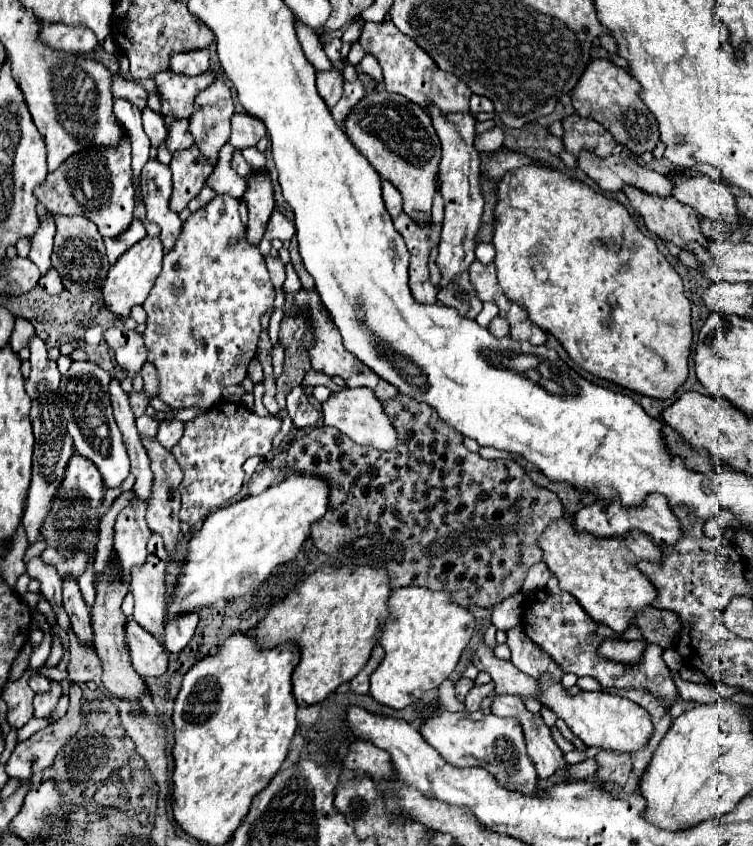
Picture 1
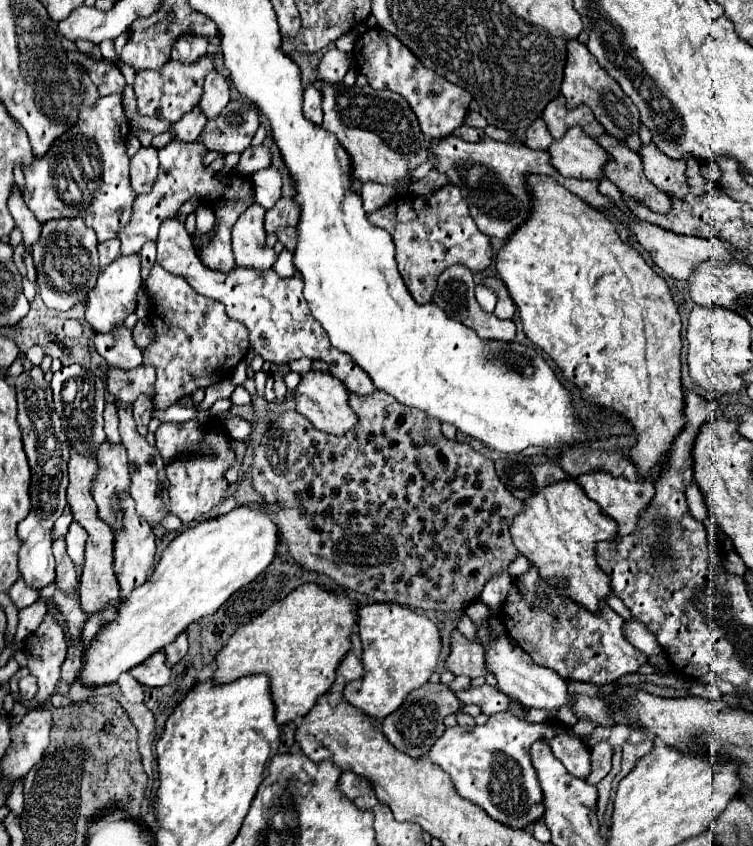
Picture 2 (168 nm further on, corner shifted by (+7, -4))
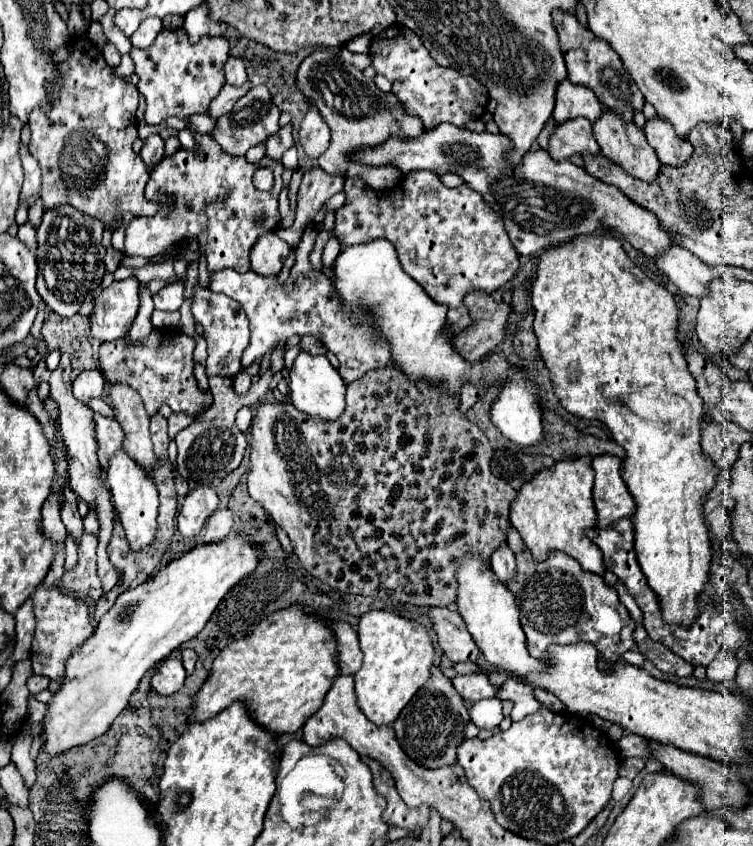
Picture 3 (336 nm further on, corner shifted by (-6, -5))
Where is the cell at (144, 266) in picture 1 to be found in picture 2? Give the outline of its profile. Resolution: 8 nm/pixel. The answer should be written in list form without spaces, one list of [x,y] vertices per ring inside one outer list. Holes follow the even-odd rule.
[[[128,255],[118,257],[114,263],[110,263],[98,277],[96,287],[88,293],[86,301],[86,321],[96,333],[106,333],[124,323],[124,319],[136,311],[136,293],[142,285],[140,277],[140,255]]]

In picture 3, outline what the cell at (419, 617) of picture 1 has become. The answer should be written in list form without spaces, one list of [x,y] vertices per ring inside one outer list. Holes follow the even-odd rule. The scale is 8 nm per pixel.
[[[371,610],[363,614],[357,634],[363,650],[363,666],[355,674],[357,704],[373,724],[393,724],[413,694],[429,680],[435,662],[431,634],[423,624],[387,610]]]

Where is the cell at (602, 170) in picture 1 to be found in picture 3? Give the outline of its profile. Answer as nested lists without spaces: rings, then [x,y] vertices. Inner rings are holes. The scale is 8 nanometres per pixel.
[[[585,118],[567,120],[567,124],[557,124],[553,136],[549,138],[549,150],[555,160],[569,160],[571,156],[599,156],[601,148],[593,136],[593,126]]]

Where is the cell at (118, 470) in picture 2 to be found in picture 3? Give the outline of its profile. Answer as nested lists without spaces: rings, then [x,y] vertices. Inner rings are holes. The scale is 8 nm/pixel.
[[[93,414],[95,418],[95,426],[97,426],[97,440],[99,440],[99,462],[101,468],[107,470],[109,468],[109,456],[113,456],[113,452],[119,452],[123,448],[123,432],[121,426],[117,424],[117,420],[101,416],[101,414]]]

